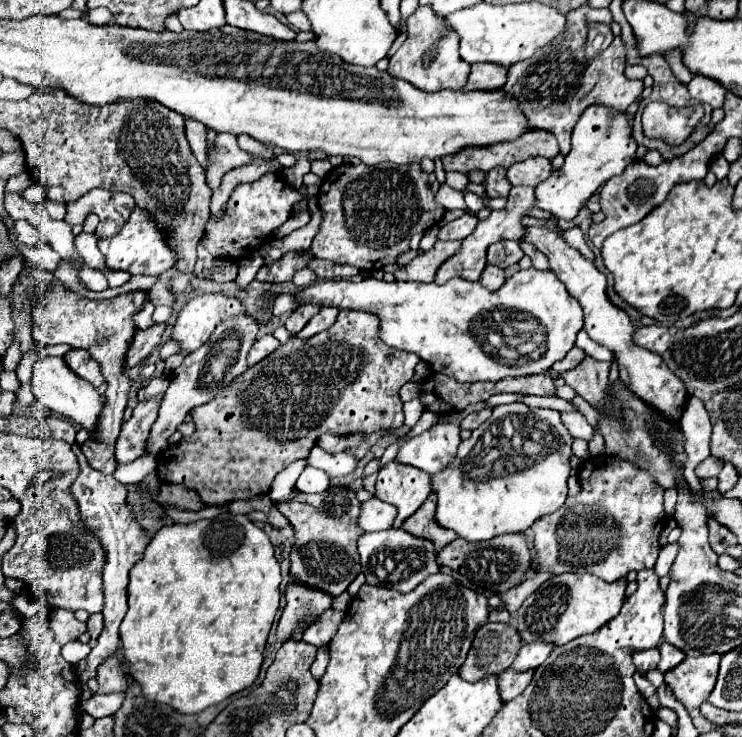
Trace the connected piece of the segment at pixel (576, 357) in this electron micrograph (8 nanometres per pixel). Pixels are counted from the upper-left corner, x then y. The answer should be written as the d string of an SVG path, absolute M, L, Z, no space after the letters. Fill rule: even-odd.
M573 346L571 350L569 350L569 354L561 360L561 362L557 362L555 366L553 366L553 372L555 374L561 374L561 372L567 372L567 370L573 370L577 364L581 364L585 360L585 352L581 350L581 348L577 348L577 346Z

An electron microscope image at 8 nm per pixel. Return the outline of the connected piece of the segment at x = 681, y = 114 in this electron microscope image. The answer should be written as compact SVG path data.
M649 102L643 110L643 134L657 138L669 146L683 144L703 118L703 106L673 108L663 102Z

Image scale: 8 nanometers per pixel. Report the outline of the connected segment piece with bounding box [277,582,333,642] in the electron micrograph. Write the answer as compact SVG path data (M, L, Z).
M289 584L287 586L287 606L283 610L283 616L279 620L277 626L277 640L285 642L291 638L297 622L305 616L315 616L315 614L323 614L327 608L331 608L333 598L313 590L313 588L305 588L301 584Z

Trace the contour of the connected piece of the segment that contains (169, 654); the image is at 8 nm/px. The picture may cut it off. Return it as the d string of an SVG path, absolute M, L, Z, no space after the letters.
M223 512L213 520L163 526L153 536L153 540L147 546L143 560L139 564L135 564L135 570L131 570L129 576L131 576L129 588L127 588L129 590L129 610L121 622L119 640L121 640L121 648L125 652L125 658L129 662L129 674L141 686L141 692L147 700L167 704L181 714L197 714L209 706L223 702L231 694L237 694L245 688L249 688L255 682L255 678L259 676L261 664L263 664L263 650L267 644L267 636L269 636L269 630L273 626L275 612L279 608L281 572L279 572L279 562L273 556L273 546L269 542L269 536L261 528L257 528L247 516L233 516L229 512Z

